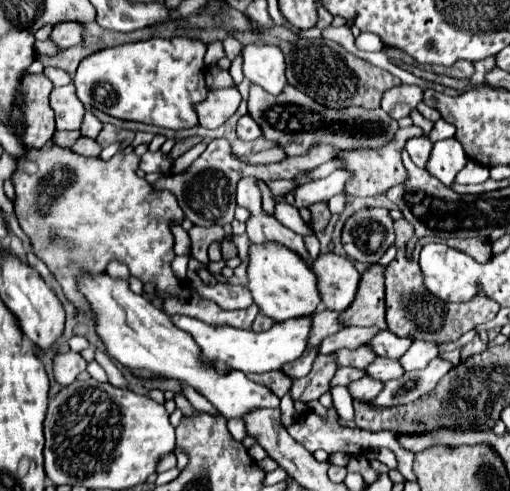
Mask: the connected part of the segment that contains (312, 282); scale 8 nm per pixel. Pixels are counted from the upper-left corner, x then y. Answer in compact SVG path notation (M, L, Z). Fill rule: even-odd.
M253 244L249 260L249 284L253 302L259 306L261 314L273 318L273 322L285 322L291 318L313 316L321 304L317 278L313 270L291 250L277 244Z

